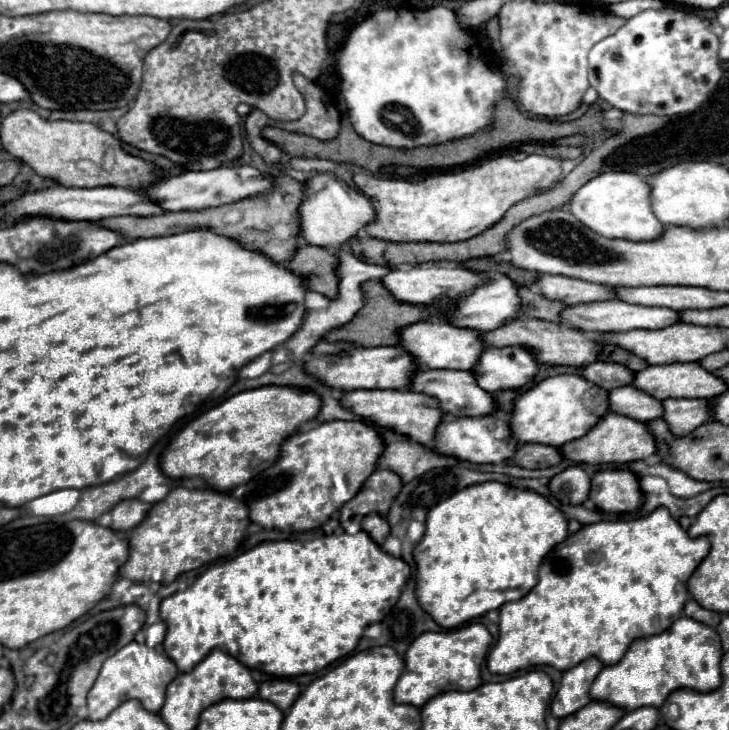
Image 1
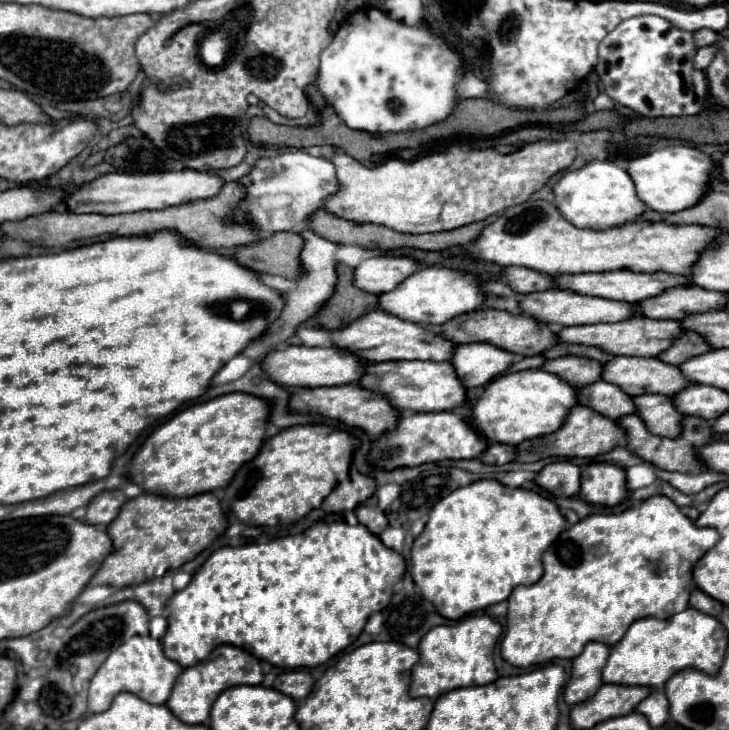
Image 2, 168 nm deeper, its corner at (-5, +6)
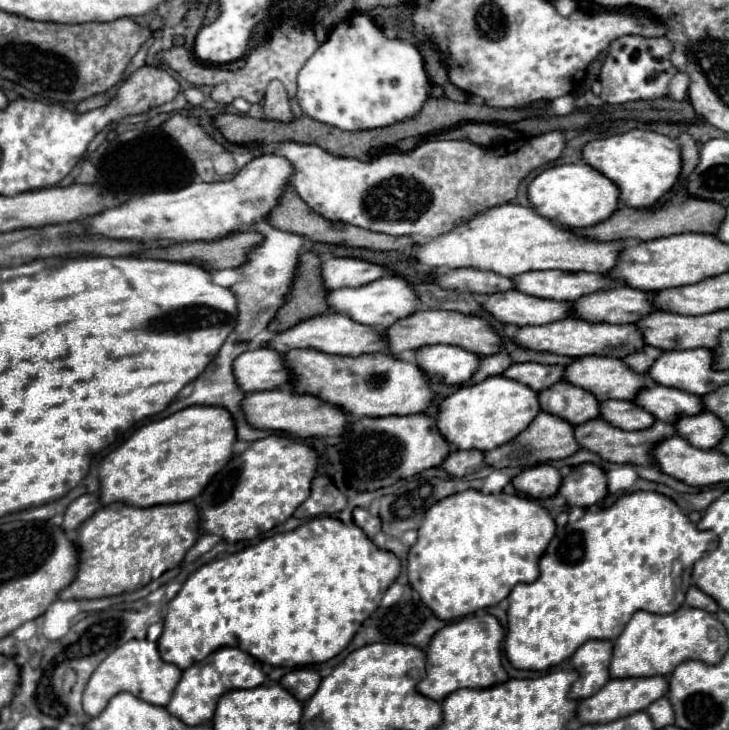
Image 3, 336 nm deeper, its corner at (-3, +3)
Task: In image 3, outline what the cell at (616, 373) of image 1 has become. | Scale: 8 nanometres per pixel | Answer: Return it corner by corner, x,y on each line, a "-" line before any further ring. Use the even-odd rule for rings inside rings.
515,363
503,371
503,377
519,381
529,389
541,391
563,379
563,367
559,365
539,365
539,363

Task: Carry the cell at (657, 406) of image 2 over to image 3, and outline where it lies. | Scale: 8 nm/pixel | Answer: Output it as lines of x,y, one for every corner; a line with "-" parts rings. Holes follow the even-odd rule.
603,401
601,415
603,421
611,421
611,425
619,425
619,429
639,431
649,429
655,423
655,417
645,409
637,407
633,401

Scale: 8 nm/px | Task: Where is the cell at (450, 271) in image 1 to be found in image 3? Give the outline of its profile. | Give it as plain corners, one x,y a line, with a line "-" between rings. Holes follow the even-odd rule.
329,257
321,263
321,281
327,289
361,287
385,273
387,271
379,265
351,257

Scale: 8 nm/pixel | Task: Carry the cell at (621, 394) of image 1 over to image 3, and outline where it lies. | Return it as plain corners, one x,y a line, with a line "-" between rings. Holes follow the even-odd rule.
555,383
551,389
539,391
541,411
561,417
571,425
581,425
585,421
599,417
599,401
585,389
571,383

